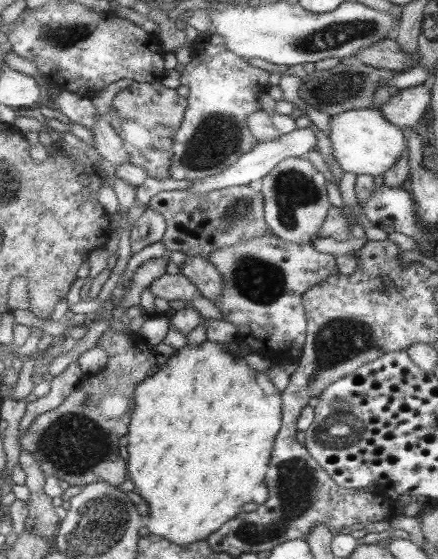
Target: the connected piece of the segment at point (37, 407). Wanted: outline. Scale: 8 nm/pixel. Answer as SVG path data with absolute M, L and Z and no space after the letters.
M78 361L72 362L59 376L51 381L51 391L43 399L38 398L28 404L19 423L20 432L23 433L27 430L31 423L43 413L61 407L62 403L74 394L74 389L78 387L85 376L80 363Z

